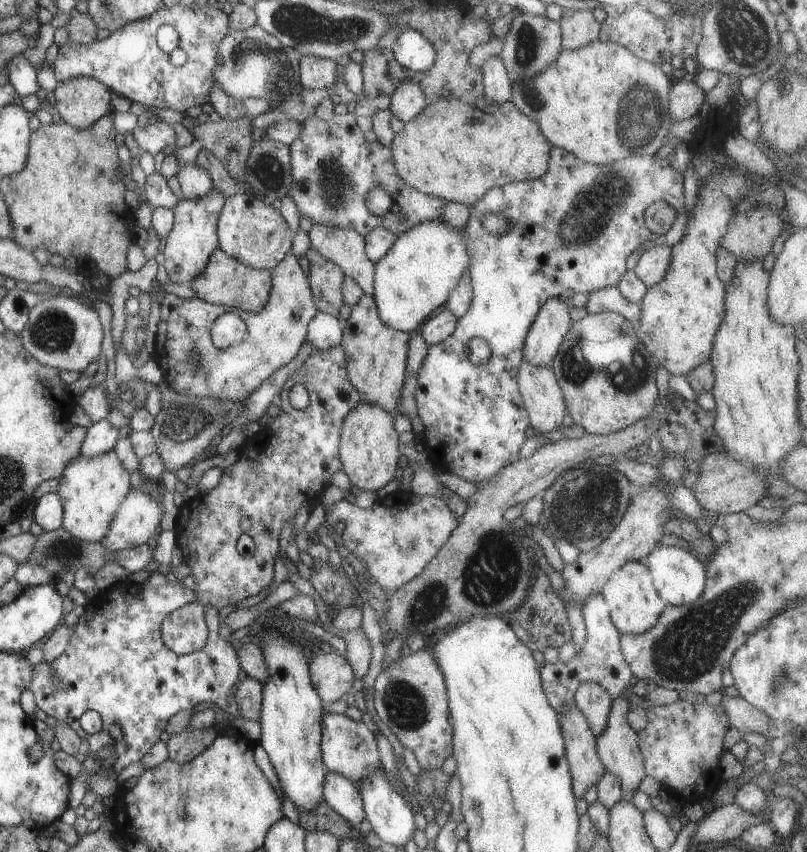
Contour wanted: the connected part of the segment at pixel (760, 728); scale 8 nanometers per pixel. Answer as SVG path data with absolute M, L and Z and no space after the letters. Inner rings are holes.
M725 697L721 704L724 712L728 712L728 720L732 727L738 728L742 733L766 734L766 728L770 724L770 718L766 712L761 712L748 702L744 697Z

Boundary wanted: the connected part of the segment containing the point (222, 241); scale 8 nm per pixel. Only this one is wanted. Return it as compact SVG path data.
M242 191L225 200L219 214L217 235L219 248L228 256L232 256L244 266L262 270L271 270L280 264L280 261L291 252L293 244L293 232L288 228L280 210L269 202L265 203Z

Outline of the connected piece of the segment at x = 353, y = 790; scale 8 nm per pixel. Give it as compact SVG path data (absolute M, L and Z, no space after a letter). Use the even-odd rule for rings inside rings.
M326 770L324 776L324 798L336 813L343 816L354 827L364 820L364 803L357 782L342 774Z

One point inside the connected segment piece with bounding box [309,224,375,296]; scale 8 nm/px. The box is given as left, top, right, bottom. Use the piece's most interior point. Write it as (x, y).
(345, 247)

